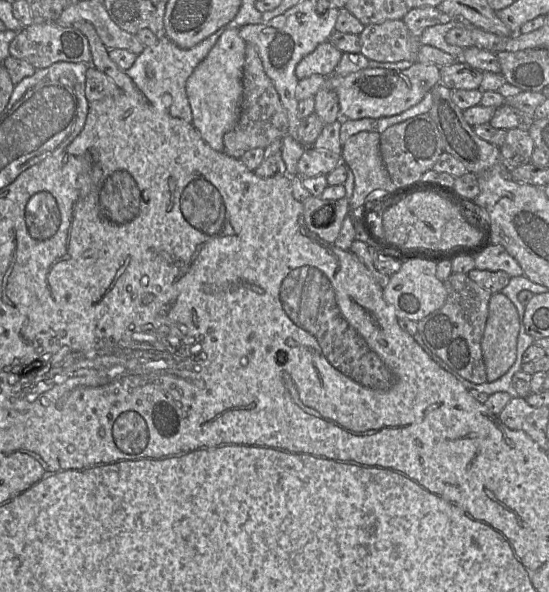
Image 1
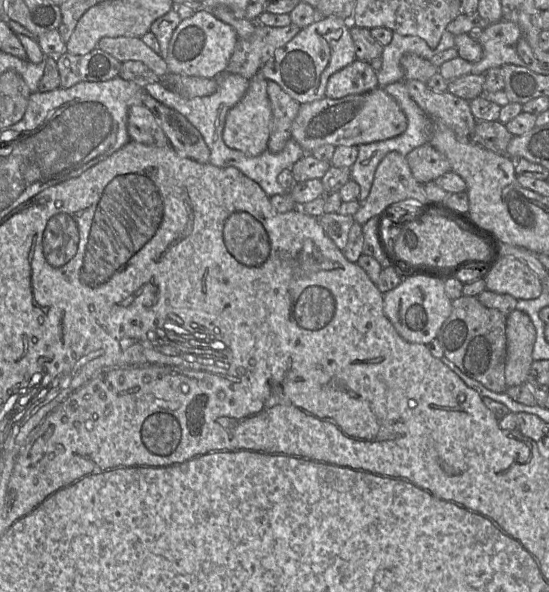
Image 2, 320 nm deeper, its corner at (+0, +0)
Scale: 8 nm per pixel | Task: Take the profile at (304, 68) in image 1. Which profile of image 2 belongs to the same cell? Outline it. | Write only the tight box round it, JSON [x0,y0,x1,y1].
[325,59,378,99]

